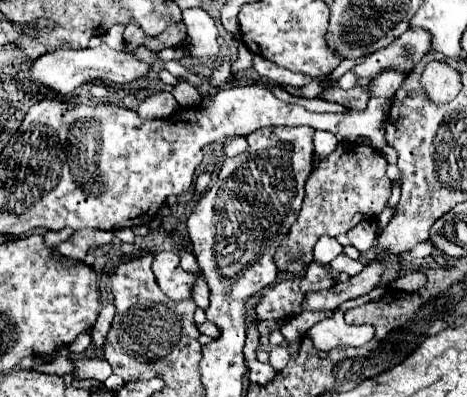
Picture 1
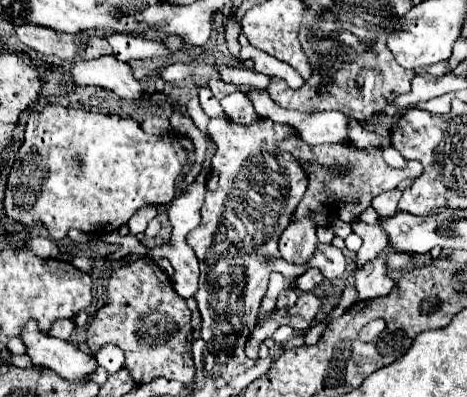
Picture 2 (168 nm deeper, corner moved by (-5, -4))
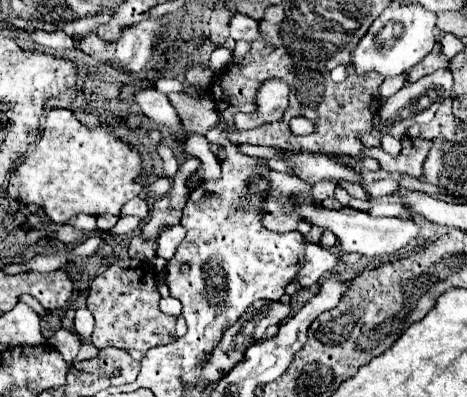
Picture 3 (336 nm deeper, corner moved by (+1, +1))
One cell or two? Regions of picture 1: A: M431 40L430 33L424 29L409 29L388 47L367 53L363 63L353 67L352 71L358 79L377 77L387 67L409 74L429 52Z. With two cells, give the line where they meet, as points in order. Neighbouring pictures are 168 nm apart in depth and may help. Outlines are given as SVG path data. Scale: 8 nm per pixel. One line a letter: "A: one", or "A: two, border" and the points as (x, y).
A: one

